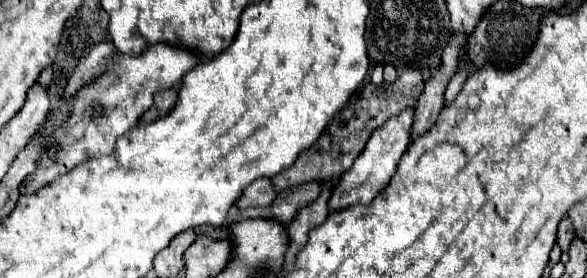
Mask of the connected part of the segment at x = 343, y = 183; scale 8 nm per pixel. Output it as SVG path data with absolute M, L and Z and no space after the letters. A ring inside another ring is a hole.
M407 108L399 116L387 120L381 128L377 128L371 134L371 140L367 142L367 148L363 150L363 156L359 156L359 160L355 160L351 170L345 172L339 178L339 182L337 182L337 186L335 186L333 194L331 194L331 198L341 198L341 202L329 202L329 208L333 208L333 210L347 208L347 206L357 204L357 202L369 204L375 198L375 194L379 194L389 184L391 176L397 170L397 164L399 164L403 152L409 146L413 118L415 118L415 108Z

